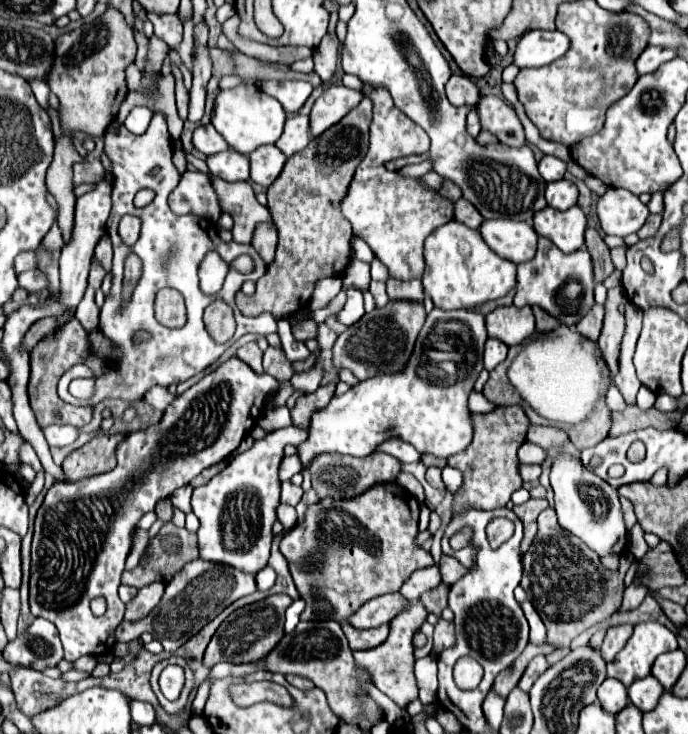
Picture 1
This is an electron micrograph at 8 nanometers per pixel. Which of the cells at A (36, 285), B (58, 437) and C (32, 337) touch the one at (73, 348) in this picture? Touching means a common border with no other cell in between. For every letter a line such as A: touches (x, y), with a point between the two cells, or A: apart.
A: apart
B: touches (61, 425)
C: touches (35, 345)

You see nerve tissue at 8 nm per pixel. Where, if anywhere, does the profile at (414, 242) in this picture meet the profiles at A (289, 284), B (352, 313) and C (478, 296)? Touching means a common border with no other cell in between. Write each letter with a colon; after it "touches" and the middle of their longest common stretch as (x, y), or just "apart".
A: touches (343, 199)
B: apart
C: touches (424, 242)

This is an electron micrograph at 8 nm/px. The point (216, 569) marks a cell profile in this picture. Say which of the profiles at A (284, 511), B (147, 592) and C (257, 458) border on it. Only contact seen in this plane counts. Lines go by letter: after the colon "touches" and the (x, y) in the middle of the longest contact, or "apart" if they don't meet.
A: apart
B: touches (150, 612)
C: touches (228, 565)

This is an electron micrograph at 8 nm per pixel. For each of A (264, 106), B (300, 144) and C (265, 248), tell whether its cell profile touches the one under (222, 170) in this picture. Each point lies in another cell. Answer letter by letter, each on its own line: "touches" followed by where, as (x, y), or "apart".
A: touches (237, 151)
B: apart
C: apart

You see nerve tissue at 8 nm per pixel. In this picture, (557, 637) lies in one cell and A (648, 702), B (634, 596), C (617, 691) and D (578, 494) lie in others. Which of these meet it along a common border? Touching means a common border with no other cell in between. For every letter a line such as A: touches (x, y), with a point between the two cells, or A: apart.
A: apart
B: touches (621, 599)
C: apart
D: touches (574, 534)

